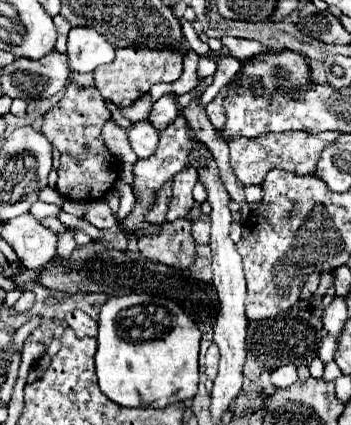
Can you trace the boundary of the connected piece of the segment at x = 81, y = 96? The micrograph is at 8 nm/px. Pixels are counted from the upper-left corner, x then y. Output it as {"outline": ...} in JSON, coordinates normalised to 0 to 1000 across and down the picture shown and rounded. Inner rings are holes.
{"outline":[[[197,198],[185,226],[151,249],[134,268],[123,268],[123,315],[145,329],[145,339],[174,362],[174,391],[162,400],[162,452],[191,471],[219,475],[265,475],[288,471],[322,433],[339,424],[339,381],[311,358],[305,339],[293,334],[288,306],[293,292],[316,282],[311,259],[293,245],[293,226],[271,202],[236,207],[225,198]]]}

